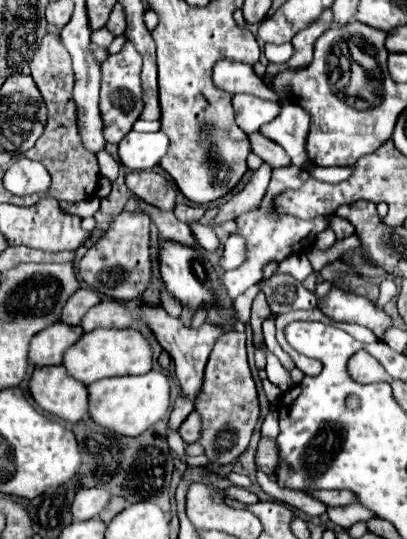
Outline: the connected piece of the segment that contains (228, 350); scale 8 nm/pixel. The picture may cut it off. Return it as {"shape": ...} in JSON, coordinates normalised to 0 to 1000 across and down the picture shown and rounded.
{"shape":[[[555,614],[531,629],[506,673],[501,714],[477,740],[477,759],[496,774],[496,807],[486,822],[501,829],[501,844],[526,863],[565,863],[609,829],[634,781],[634,733],[604,670],[600,618]]]}

